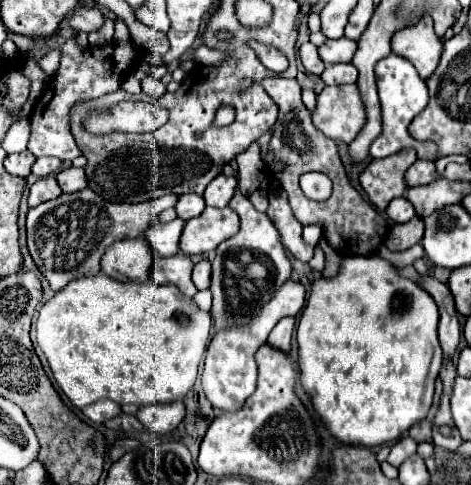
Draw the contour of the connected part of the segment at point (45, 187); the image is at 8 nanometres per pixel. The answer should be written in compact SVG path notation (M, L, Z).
M53 175L49 177L43 177L39 179L33 187L31 187L31 193L29 193L29 207L37 207L39 203L45 203L49 199L55 199L61 195L61 189L55 181Z

